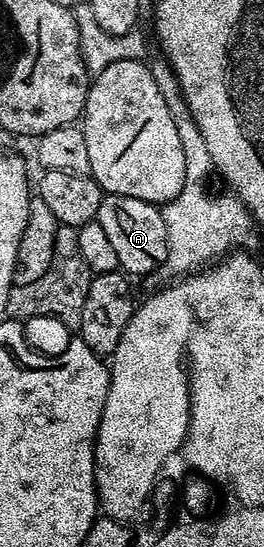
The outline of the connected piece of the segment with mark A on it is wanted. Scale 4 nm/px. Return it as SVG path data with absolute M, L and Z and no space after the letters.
M105 194L98 205L95 223L102 225L107 239L118 253L120 267L129 276L148 275L159 268L168 256L168 238L163 210L155 203L147 203L138 197Z

